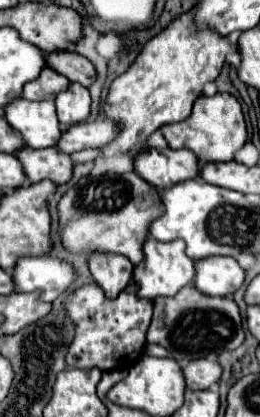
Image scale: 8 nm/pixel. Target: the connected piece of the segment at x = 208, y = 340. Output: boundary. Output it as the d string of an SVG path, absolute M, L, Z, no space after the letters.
M194 286L182 288L176 296L172 296L172 300L164 302L164 326L158 328L158 312L156 312L154 324L150 326L148 342L162 344L170 352L178 352L182 348L182 358L216 356L222 350L238 348L244 340L242 318L240 318L240 310L234 304L234 300L206 296L198 292Z

